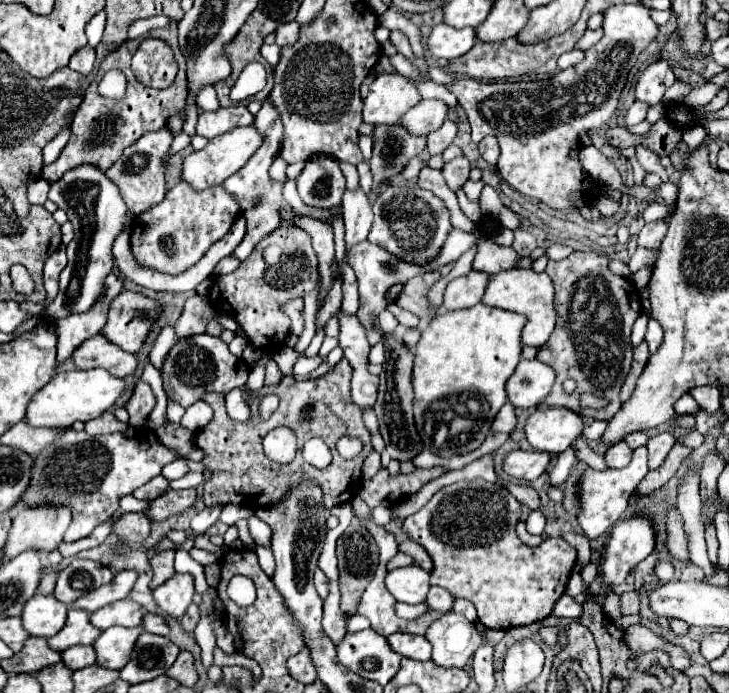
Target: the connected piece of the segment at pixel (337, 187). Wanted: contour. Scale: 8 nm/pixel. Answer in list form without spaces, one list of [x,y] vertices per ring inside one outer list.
[[[313,157],[297,179],[301,201],[309,207],[331,209],[341,203],[345,193],[345,177],[339,161],[333,157]]]

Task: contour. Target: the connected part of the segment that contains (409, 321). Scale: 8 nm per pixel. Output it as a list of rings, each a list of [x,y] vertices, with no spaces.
[[[389,303],[389,305],[387,305],[387,309],[395,315],[395,319],[399,321],[399,325],[401,325],[401,327],[405,327],[405,329],[417,329],[419,319],[417,319],[413,313],[409,313],[409,311],[405,311],[405,309],[397,307],[395,303]]]

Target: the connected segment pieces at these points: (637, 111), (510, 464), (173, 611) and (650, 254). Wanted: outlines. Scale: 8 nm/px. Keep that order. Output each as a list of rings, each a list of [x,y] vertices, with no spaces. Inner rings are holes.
[[[635,101],[629,111],[625,113],[625,129],[631,129],[633,125],[641,123],[645,119],[645,113],[647,113],[649,105],[647,103],[641,103],[641,101]]]
[[[517,449],[517,451],[511,451],[505,459],[505,473],[511,475],[513,479],[519,479],[519,481],[533,481],[537,477],[541,477],[547,467],[551,463],[551,455],[549,453],[543,453],[543,451],[525,451],[525,449]]]
[[[175,573],[171,579],[167,579],[153,591],[153,597],[161,605],[161,609],[173,617],[183,617],[193,595],[195,585],[189,573]]]
[[[637,247],[637,251],[633,253],[633,257],[629,261],[631,273],[637,273],[645,267],[653,269],[653,265],[657,263],[657,253],[659,253],[659,249],[641,249],[641,247]]]

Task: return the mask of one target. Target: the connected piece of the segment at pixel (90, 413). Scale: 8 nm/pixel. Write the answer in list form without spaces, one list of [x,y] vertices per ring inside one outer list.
[[[105,369],[57,371],[55,377],[31,399],[25,419],[33,427],[71,427],[75,421],[87,423],[109,411],[123,391],[125,381],[113,377],[113,373],[105,373]]]

